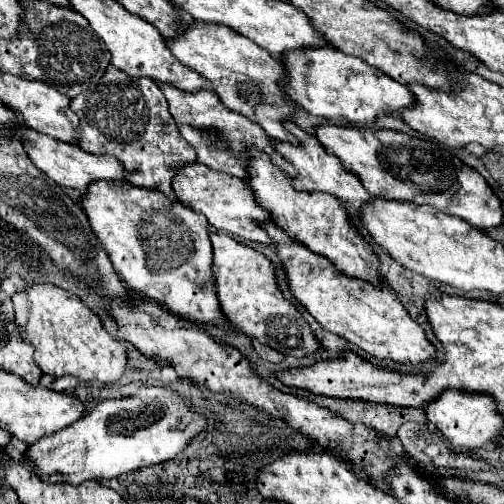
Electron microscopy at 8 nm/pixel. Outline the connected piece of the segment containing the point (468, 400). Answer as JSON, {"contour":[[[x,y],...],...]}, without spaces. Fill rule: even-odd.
{"contour":[[[446,389],[434,401],[430,401],[424,411],[428,421],[434,423],[448,441],[456,441],[458,435],[468,435],[468,431],[480,431],[480,429],[490,429],[490,431],[494,429],[498,433],[502,431],[502,415],[494,409],[494,401],[490,401],[490,397],[482,393],[462,393]]]}

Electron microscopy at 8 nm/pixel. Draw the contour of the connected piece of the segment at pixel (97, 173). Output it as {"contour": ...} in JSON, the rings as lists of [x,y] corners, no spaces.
{"contour":[[[10,123],[10,133],[16,135],[26,151],[26,155],[30,157],[30,161],[42,171],[46,173],[52,181],[56,181],[58,185],[62,187],[72,187],[72,189],[78,189],[80,193],[84,193],[88,189],[88,185],[92,181],[116,181],[116,179],[122,179],[124,181],[124,169],[122,169],[122,163],[116,161],[114,157],[110,155],[90,155],[82,149],[78,149],[78,145],[74,143],[64,143],[64,141],[56,141],[48,135],[42,135],[26,125],[14,125]]]}

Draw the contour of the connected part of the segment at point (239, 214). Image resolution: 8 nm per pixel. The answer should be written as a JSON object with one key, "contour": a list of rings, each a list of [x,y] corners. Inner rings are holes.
{"contour":[[[194,161],[194,163],[186,163],[176,169],[172,187],[174,187],[178,201],[184,201],[184,205],[190,205],[194,211],[200,211],[214,229],[218,229],[230,237],[238,237],[238,239],[246,239],[246,241],[254,241],[254,243],[264,243],[264,245],[274,243],[274,241],[270,241],[266,231],[260,227],[260,223],[270,221],[270,217],[266,217],[264,209],[258,209],[258,205],[254,205],[254,197],[250,193],[250,187],[246,185],[246,181],[232,177],[224,171],[214,171],[198,161]]]}

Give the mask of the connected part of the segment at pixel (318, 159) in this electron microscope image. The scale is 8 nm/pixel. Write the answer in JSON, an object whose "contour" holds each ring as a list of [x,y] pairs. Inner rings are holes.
{"contour":[[[282,121],[282,125],[284,125],[286,131],[290,131],[300,141],[300,145],[292,145],[292,143],[286,143],[286,141],[272,141],[276,153],[280,153],[286,161],[290,161],[296,169],[296,177],[292,177],[292,187],[296,191],[324,191],[324,193],[330,193],[330,195],[342,199],[342,201],[348,201],[354,207],[360,207],[362,203],[370,201],[370,193],[366,193],[366,189],[358,181],[358,177],[354,177],[350,171],[346,171],[336,157],[328,155],[322,149],[322,145],[316,141],[314,135],[302,131],[292,121]]]}

